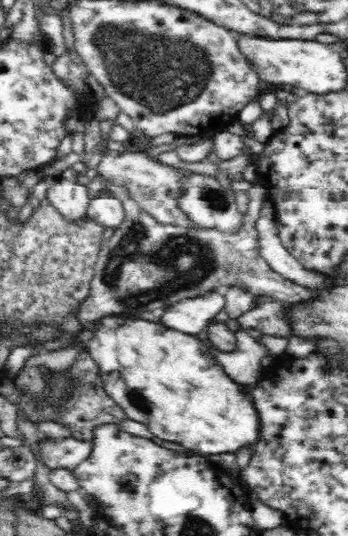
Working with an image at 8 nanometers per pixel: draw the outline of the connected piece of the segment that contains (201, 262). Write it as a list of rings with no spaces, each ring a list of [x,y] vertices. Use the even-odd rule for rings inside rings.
[[[107,184],[106,189],[114,198],[121,199],[125,218],[100,249],[94,265],[94,276],[90,279],[90,292],[70,314],[78,319],[80,328],[84,329],[87,324],[110,315],[137,316],[140,310],[152,313],[185,298],[204,296],[212,288],[223,289],[230,284],[243,286],[256,296],[270,296],[285,304],[310,300],[314,296],[310,290],[274,272],[260,256],[258,231],[254,226],[260,217],[262,200],[268,195],[264,187],[252,186],[247,190],[248,210],[244,212],[240,228],[235,233],[225,234],[215,228],[162,224],[144,211],[125,186]],[[152,288],[158,288],[156,296],[144,294]],[[146,296],[150,296],[148,304],[137,310],[140,300],[144,300]],[[153,298],[156,300],[152,302]]]

